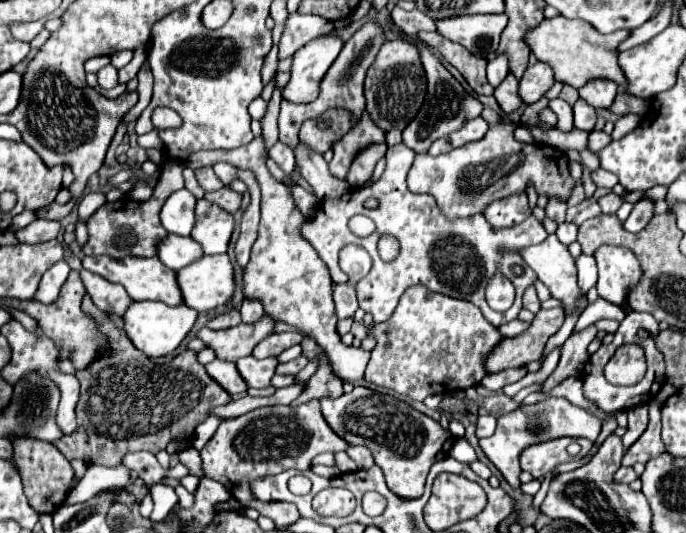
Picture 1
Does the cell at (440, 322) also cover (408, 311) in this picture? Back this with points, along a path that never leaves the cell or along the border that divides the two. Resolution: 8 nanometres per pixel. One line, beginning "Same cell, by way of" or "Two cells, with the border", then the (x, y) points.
Same cell, by way of (425, 312)

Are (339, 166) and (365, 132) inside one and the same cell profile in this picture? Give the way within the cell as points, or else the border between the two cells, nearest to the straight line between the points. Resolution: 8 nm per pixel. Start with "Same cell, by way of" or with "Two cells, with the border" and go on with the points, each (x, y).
Same cell, by way of (350, 146)

